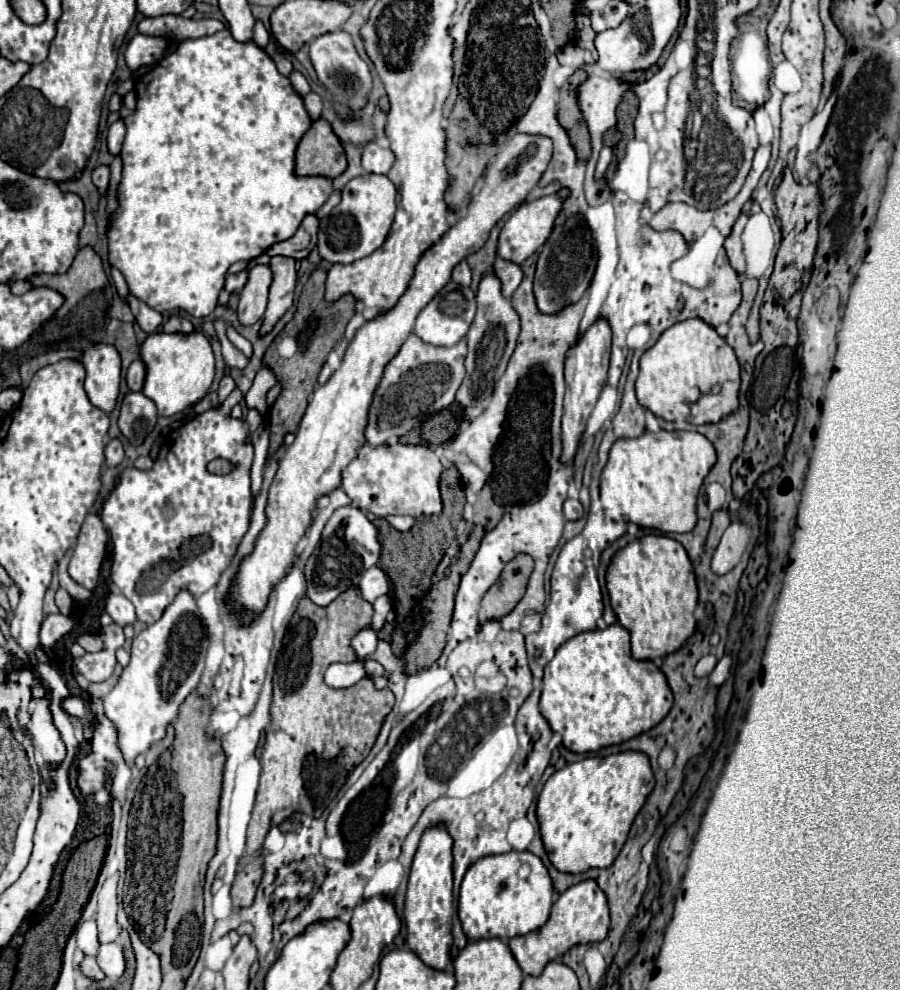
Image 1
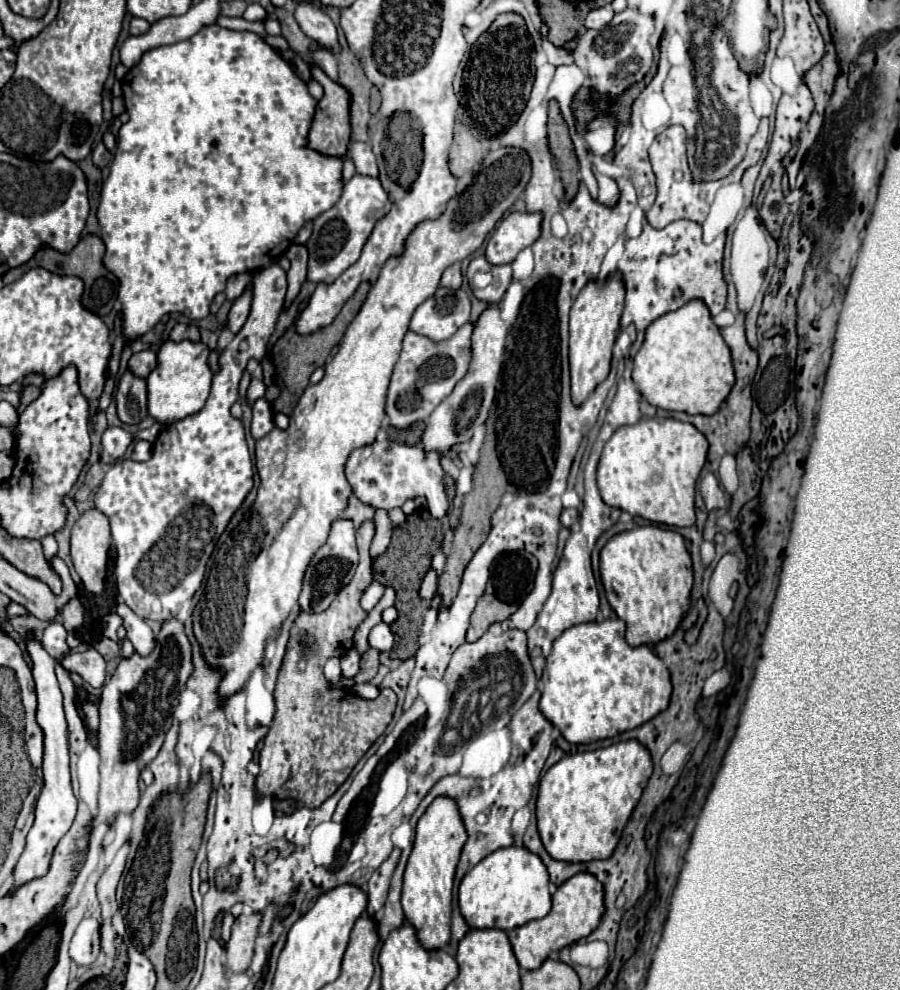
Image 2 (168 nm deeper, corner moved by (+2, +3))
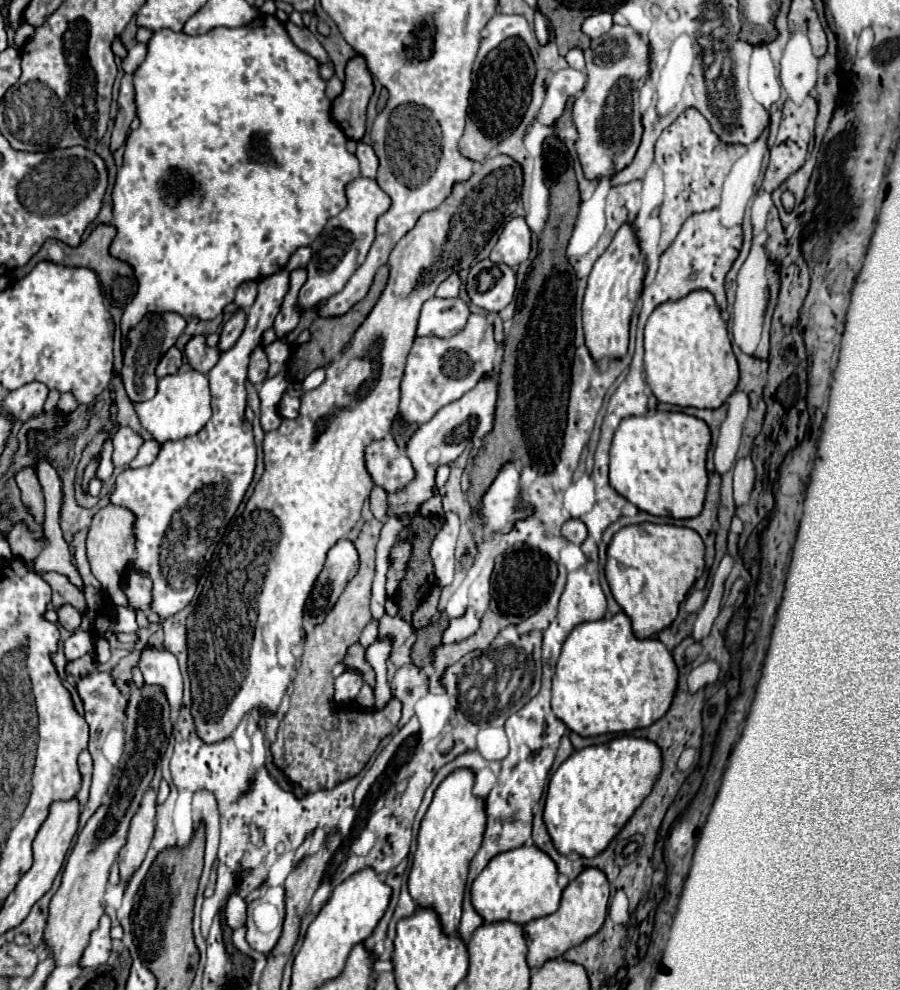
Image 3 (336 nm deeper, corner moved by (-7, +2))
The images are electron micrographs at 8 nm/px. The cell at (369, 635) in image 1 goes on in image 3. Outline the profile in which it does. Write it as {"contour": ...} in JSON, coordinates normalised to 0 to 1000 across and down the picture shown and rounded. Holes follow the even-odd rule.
{"contour":[[[382,679],[380,683],[376,683],[373,689],[371,689],[371,695],[373,695],[371,707],[373,707],[373,711],[376,711],[376,713],[384,713],[384,711],[393,709],[393,705],[396,705],[396,701],[400,699],[402,691],[404,691],[404,687],[402,687],[400,681]]]}

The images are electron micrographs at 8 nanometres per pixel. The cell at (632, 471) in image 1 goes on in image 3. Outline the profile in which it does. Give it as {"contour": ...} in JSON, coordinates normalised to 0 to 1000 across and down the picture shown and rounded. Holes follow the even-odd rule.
{"contour":[[[760,416],[700,420],[689,426],[678,453],[678,489],[709,515],[727,521],[771,523],[780,517],[784,499],[784,457],[789,432]]]}

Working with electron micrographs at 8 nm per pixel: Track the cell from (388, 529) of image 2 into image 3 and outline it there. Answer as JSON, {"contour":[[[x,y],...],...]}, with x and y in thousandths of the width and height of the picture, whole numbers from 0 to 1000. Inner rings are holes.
{"contour":[[[416,491],[411,497],[411,515],[418,525],[427,525],[429,521],[429,497],[422,491]]]}

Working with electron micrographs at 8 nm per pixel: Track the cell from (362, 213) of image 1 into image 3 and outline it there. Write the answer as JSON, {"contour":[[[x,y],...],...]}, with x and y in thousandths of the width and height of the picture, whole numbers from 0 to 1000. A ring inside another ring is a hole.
{"contour":[[[402,178],[384,186],[384,200],[387,208],[376,218],[364,222],[362,230],[347,246],[347,261],[340,269],[342,281],[336,287],[329,303],[333,313],[344,313],[360,307],[367,299],[376,297],[384,289],[393,273],[407,263],[407,257],[416,244],[418,220],[433,210],[433,198],[418,186],[418,182]]]}

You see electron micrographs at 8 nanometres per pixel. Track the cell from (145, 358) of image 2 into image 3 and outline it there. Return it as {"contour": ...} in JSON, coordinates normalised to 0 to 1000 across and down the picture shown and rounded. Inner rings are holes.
{"contour":[[[193,349],[193,352],[189,352],[189,354],[182,358],[182,362],[178,364],[178,368],[176,368],[176,372],[173,372],[173,380],[180,382],[180,380],[187,380],[187,378],[196,378],[196,376],[202,372],[202,368],[204,368],[204,360],[202,360],[202,356]]]}

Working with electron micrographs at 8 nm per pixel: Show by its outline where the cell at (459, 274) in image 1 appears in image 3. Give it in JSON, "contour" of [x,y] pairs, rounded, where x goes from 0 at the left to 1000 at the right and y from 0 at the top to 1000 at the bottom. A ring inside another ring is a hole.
{"contour":[[[500,277],[484,293],[484,301],[507,301],[511,293],[511,281],[509,277]]]}

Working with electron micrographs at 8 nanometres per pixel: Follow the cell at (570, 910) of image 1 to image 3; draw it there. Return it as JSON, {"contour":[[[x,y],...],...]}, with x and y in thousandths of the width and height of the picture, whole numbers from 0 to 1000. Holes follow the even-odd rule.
{"contour":[[[651,877],[644,885],[640,885],[627,897],[622,917],[616,923],[596,927],[580,935],[587,952],[587,976],[600,978],[607,970],[622,968],[629,960],[662,943],[669,937],[671,927],[676,923],[676,909],[678,909],[678,895],[671,881],[667,881],[664,877]]]}

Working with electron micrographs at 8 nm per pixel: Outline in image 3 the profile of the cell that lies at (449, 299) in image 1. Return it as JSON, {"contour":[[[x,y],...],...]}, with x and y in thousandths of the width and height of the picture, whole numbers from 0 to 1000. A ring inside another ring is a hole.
{"contour":[[[478,301],[469,309],[462,339],[504,339],[518,329],[520,319],[520,307],[511,301]]]}

